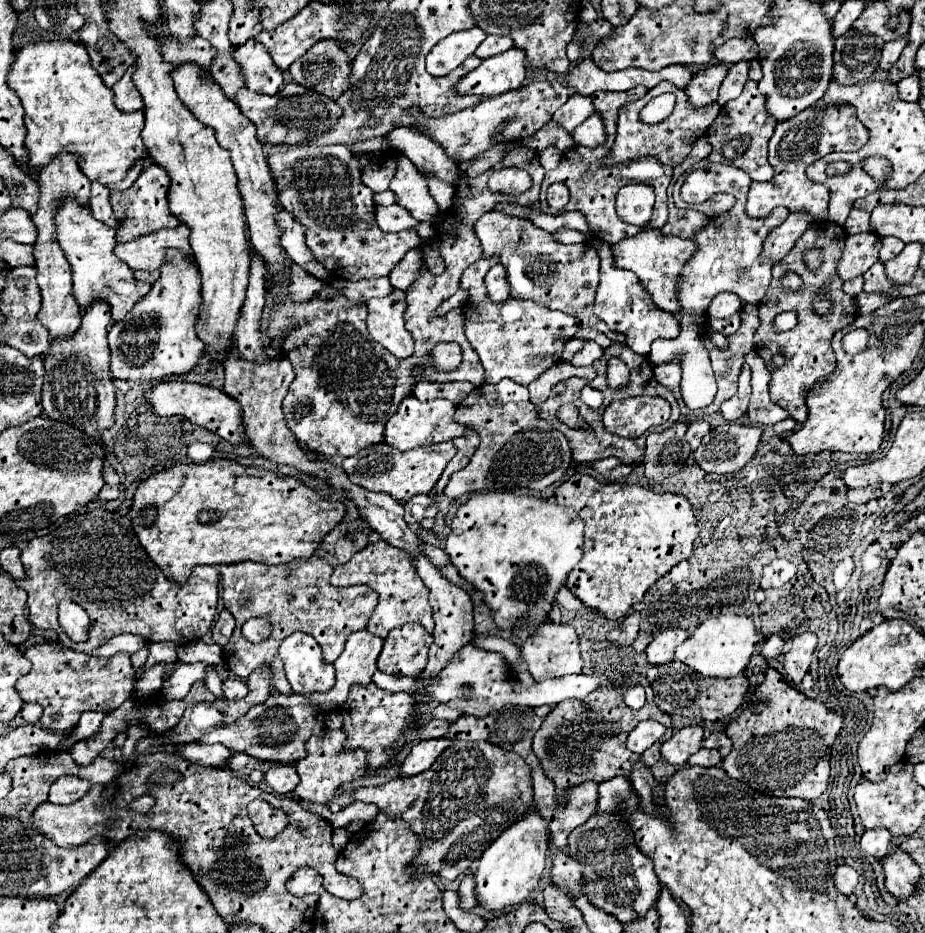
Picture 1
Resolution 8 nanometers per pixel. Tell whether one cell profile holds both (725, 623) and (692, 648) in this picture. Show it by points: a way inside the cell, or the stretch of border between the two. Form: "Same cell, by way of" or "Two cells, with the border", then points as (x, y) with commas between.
Same cell, by way of (715, 641)

